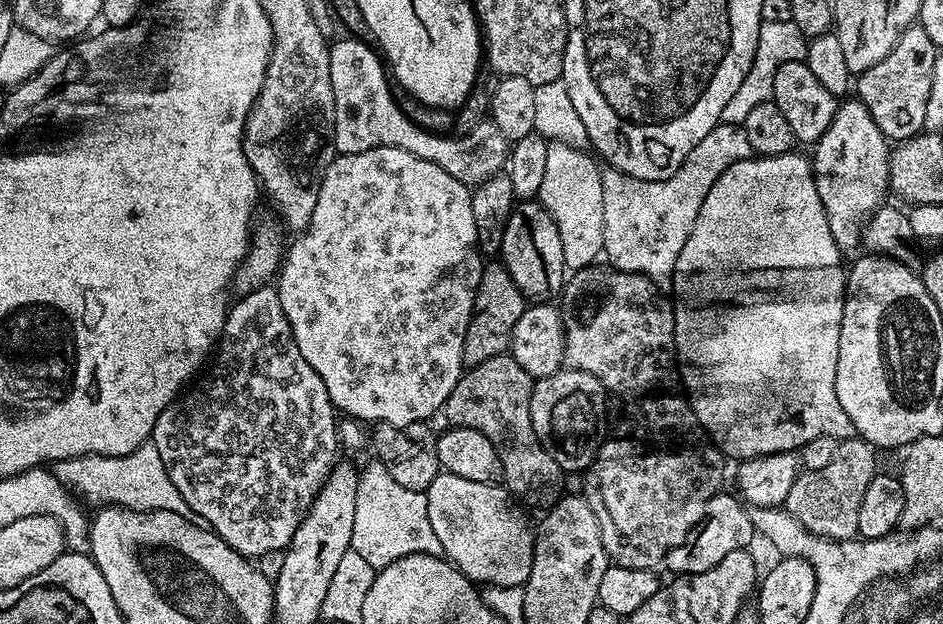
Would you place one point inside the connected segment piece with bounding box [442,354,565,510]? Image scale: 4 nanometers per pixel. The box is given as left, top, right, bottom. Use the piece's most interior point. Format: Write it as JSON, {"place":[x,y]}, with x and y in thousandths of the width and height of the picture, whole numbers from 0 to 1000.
{"place":[523,636]}

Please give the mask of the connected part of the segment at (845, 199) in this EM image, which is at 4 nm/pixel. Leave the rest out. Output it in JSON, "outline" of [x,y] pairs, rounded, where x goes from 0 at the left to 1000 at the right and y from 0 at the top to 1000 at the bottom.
{"outline":[[[911,157],[896,159],[884,183],[880,202],[876,202],[876,215],[866,224],[860,245],[861,282],[865,287],[867,317],[872,317],[872,330],[876,337],[876,349],[880,356],[880,375],[884,375],[884,388],[891,396],[892,405],[899,407],[914,391],[916,361],[925,351],[930,333],[938,325],[937,313],[943,313],[942,253],[944,248],[943,226],[931,208],[931,196],[923,189],[923,176]]]}

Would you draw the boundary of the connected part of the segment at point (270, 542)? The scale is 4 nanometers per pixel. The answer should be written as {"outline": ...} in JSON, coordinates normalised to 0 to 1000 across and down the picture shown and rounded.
{"outline":[[[281,458],[271,462],[267,468],[260,468],[253,479],[251,487],[249,482],[243,492],[242,508],[238,511],[238,529],[227,564],[227,575],[220,585],[215,601],[198,627],[188,635],[176,657],[172,657],[172,663],[168,663],[168,676],[163,676],[159,710],[168,715],[168,728],[180,760],[180,772],[185,772],[189,792],[193,792],[196,816],[205,829],[215,835],[225,851],[231,854],[249,885],[255,885],[264,894],[273,894],[271,891],[284,891],[287,885],[300,886],[312,862],[312,849],[316,849],[320,830],[324,830],[337,785],[341,785],[346,766],[356,748],[358,742],[358,732],[356,732],[358,662],[352,652],[350,631],[346,631],[346,619],[341,606],[337,606],[329,580],[320,574],[320,561],[316,561],[316,548],[312,548],[308,516],[299,497],[296,466],[292,460]]]}

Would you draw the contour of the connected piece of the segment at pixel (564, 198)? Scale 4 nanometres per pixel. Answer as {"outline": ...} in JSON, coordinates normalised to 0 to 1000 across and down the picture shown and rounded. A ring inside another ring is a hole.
{"outline":[[[628,250],[619,256],[619,269],[585,269],[585,263],[579,263],[578,282],[572,300],[569,319],[589,349],[593,380],[596,381],[598,423],[607,436],[627,428],[641,399],[637,271],[632,263]]]}

